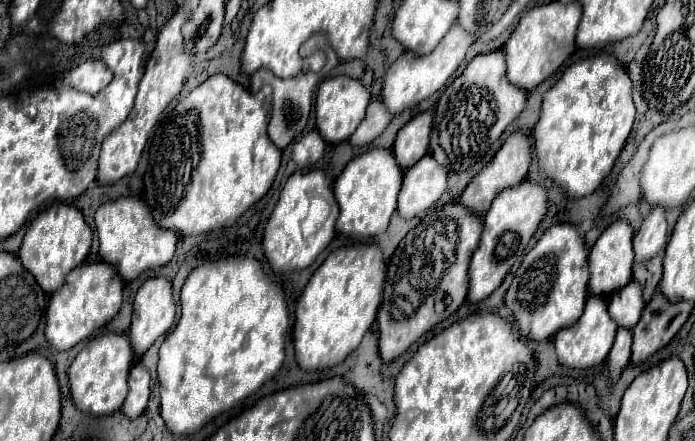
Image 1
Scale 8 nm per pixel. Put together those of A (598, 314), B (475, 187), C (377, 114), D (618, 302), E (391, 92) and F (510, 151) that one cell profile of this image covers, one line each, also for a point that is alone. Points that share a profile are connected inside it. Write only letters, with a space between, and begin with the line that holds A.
A
B F
C
D
E

